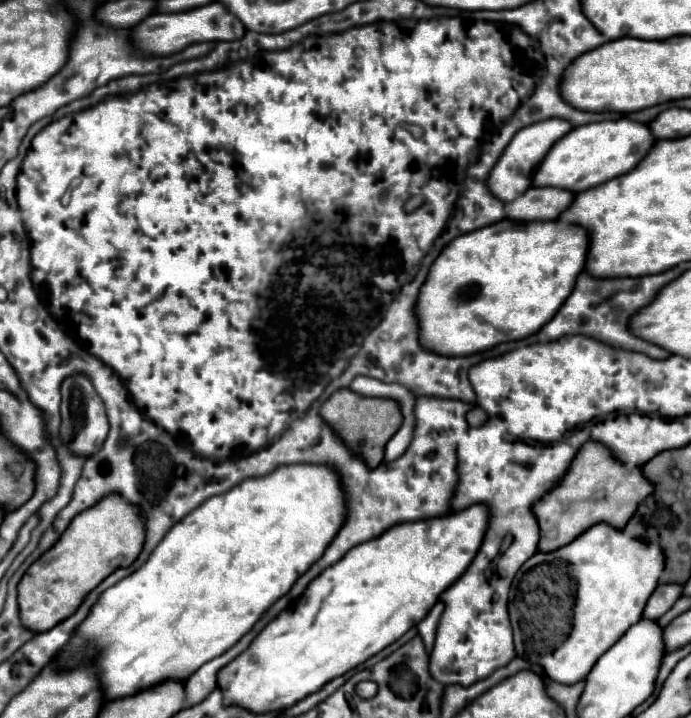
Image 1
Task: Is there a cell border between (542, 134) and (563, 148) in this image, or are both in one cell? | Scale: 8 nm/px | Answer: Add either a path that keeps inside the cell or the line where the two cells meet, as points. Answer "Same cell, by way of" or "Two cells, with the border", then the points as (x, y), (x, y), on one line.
Two cells, with the border (532, 175), (538, 168), (539, 162), (546, 156), (547, 150), (559, 138), (562, 138), (563, 134), (567, 133), (567, 130), (572, 130), (573, 127)

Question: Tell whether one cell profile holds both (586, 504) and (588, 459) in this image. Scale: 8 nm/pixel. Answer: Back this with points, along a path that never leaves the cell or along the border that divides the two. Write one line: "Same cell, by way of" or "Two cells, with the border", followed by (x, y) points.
Same cell, by way of (592, 482)

